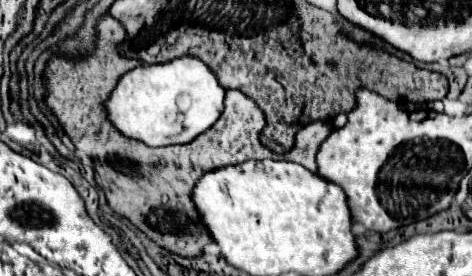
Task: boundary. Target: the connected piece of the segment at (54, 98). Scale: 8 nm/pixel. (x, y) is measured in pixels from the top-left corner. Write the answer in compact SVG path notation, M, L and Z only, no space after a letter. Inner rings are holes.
M104 16L98 22L98 38L98 48L88 60L72 62L54 58L48 64L48 82L52 82L52 86L48 86L46 102L58 116L74 146L94 158L94 178L96 184L104 190L110 208L116 214L128 218L158 246L184 258L196 258L192 254L202 254L204 246L214 242L192 202L192 190L206 172L230 164L242 164L250 158L290 160L306 166L312 172L318 170L316 152L320 142L324 142L332 132L332 126L328 122L310 122L302 128L302 134L296 136L296 144L288 154L274 154L258 140L258 134L264 128L262 110L240 90L226 92L226 108L218 122L188 144L150 148L144 146L144 142L126 138L108 120L104 102L110 98L120 76L136 66L144 66L144 62L126 58L118 52L118 42L124 38L124 28L112 16Z

